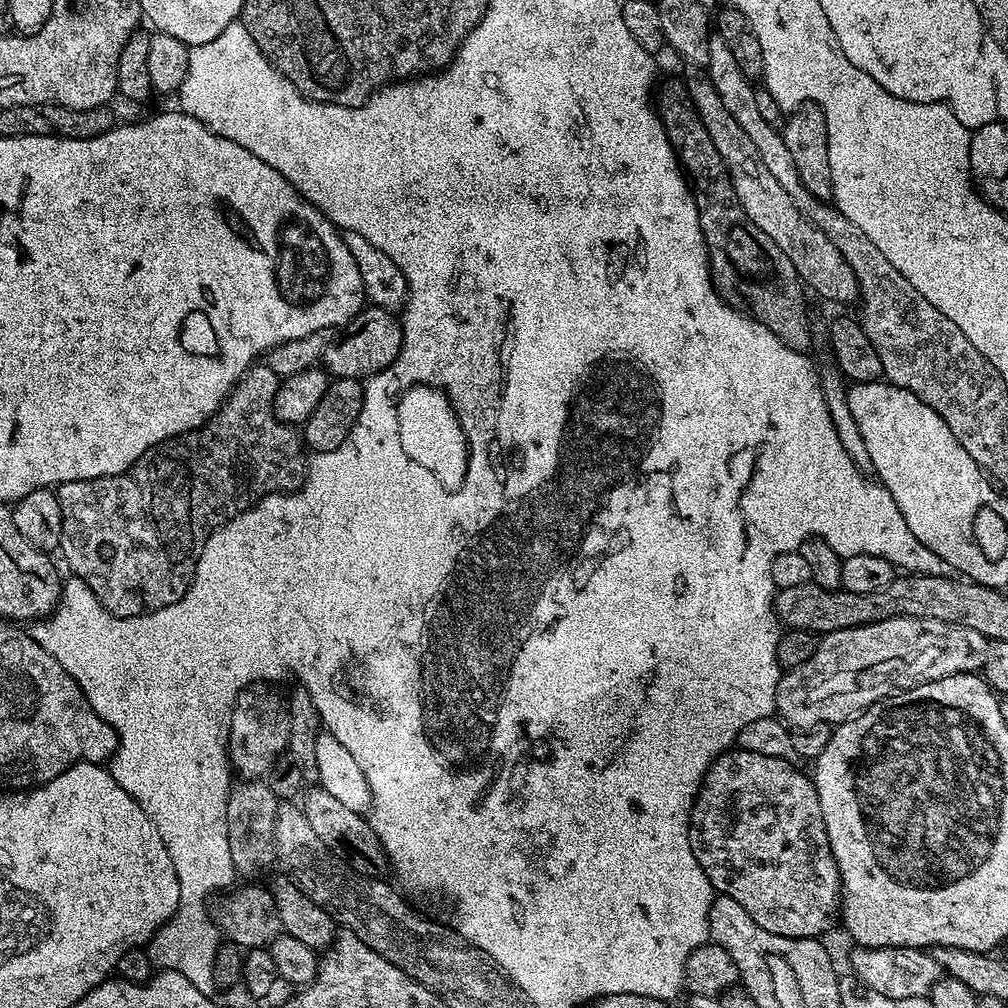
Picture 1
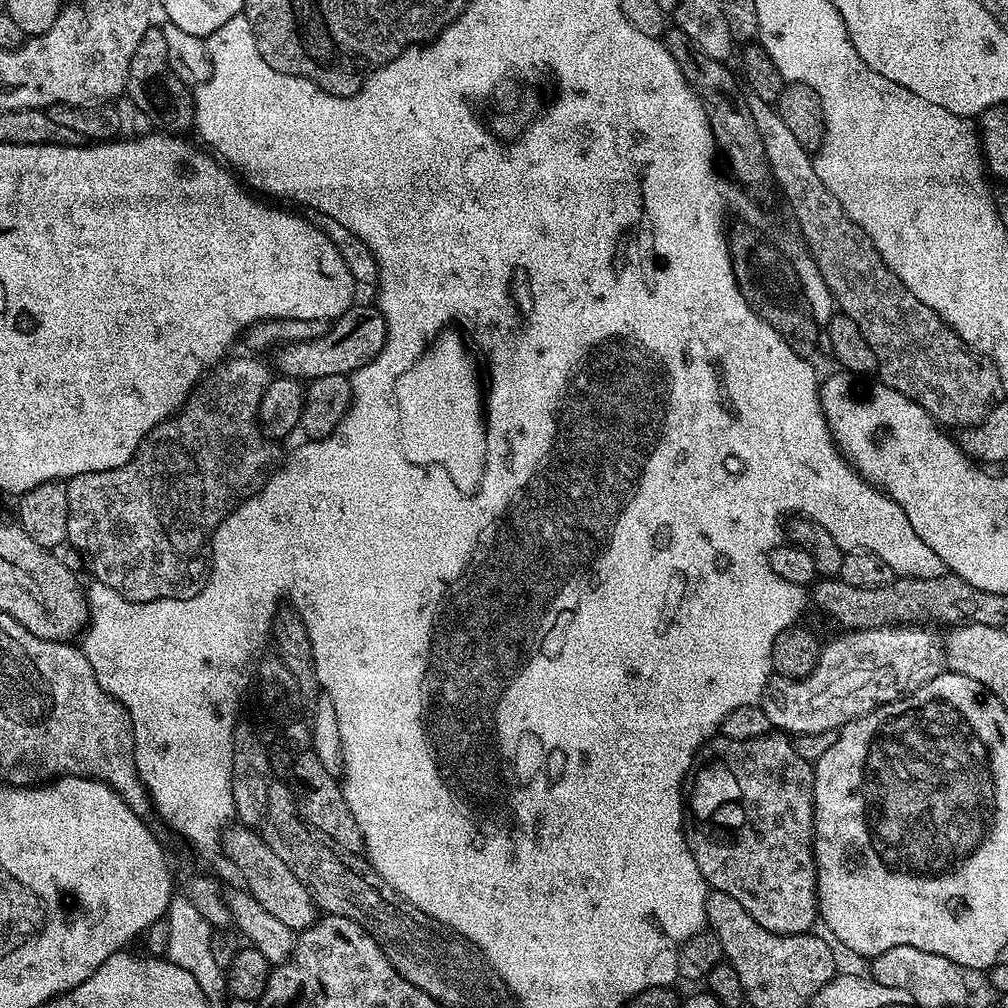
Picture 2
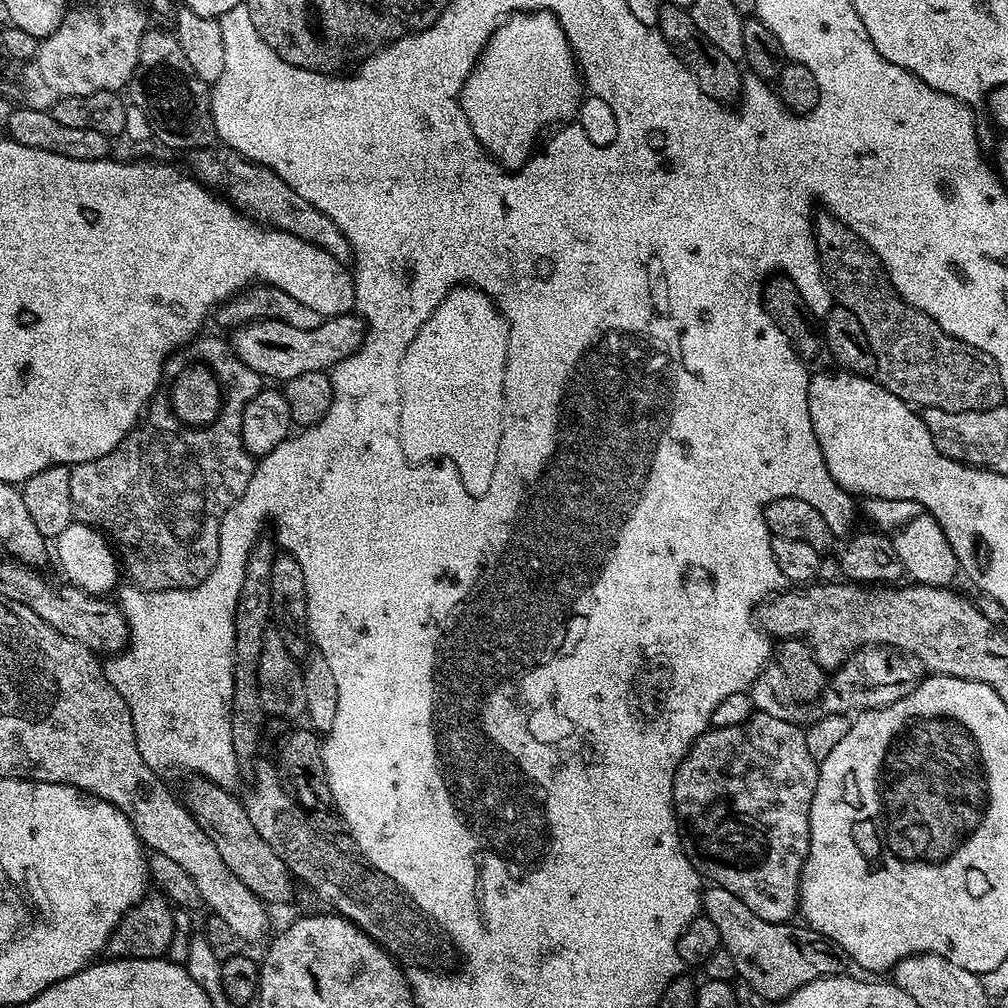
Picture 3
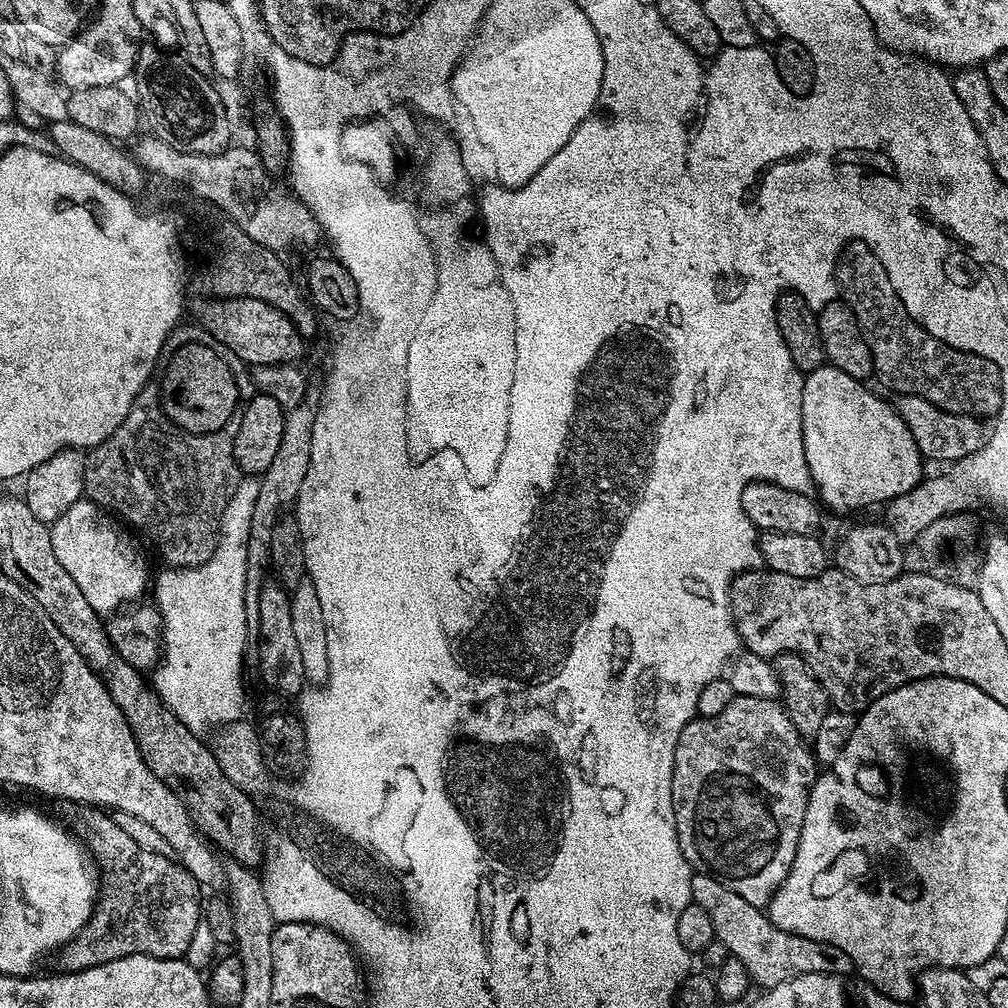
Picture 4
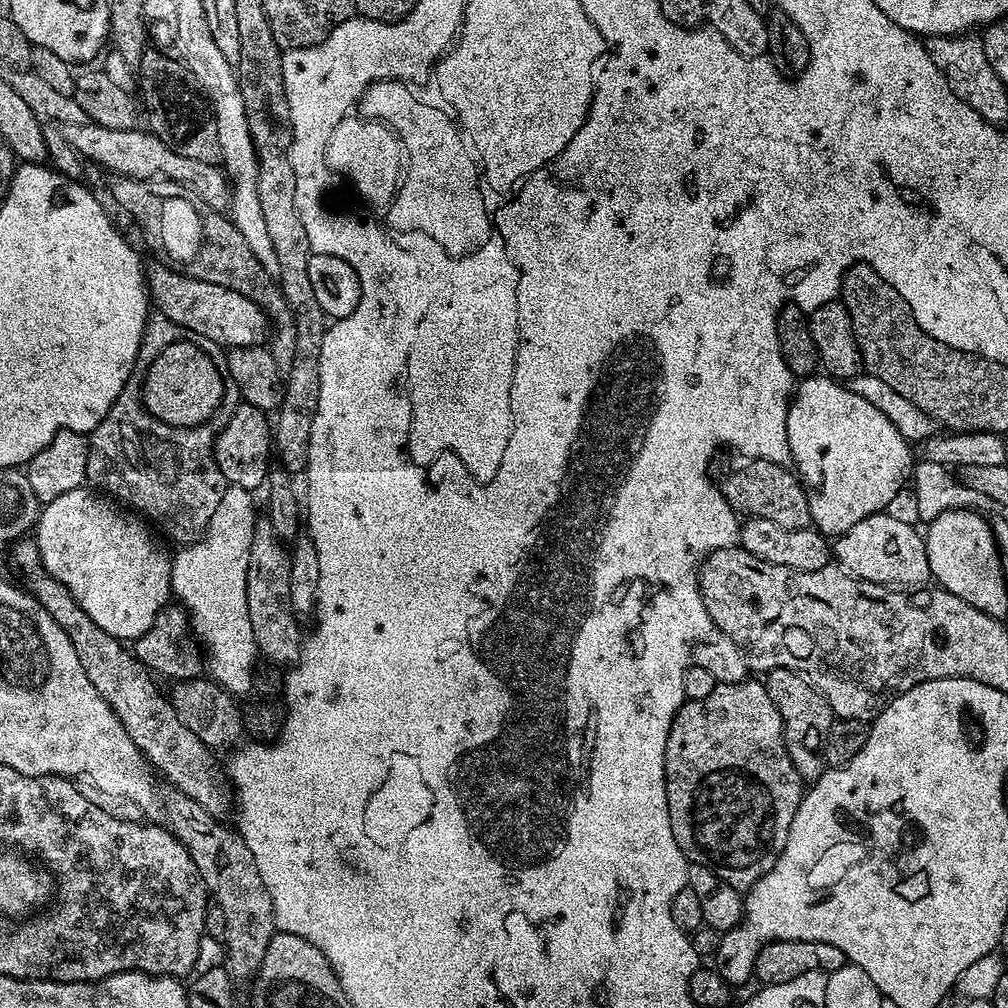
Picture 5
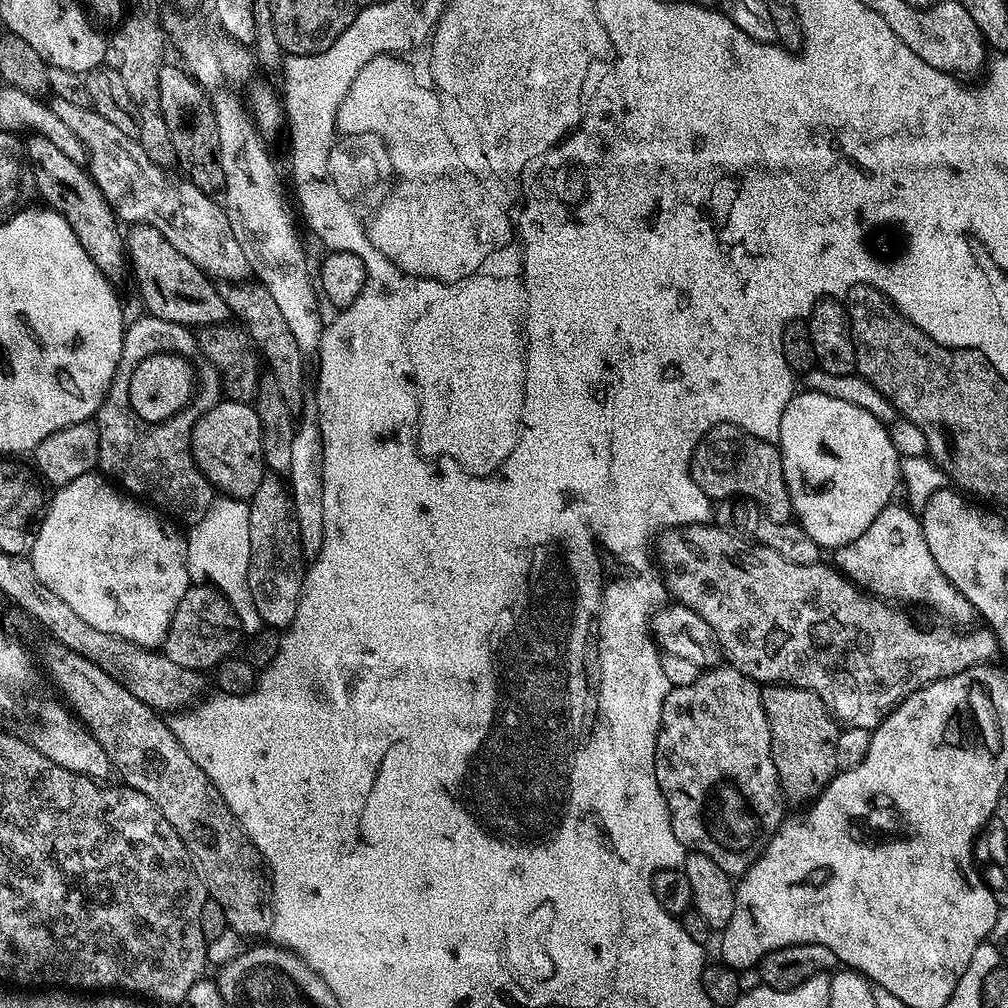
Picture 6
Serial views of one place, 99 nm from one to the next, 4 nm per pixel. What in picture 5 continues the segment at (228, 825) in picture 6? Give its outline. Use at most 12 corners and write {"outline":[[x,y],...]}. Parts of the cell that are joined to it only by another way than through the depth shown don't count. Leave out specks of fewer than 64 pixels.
{"outline":[[175,790],[163,819],[226,914],[228,979],[255,981],[278,931],[235,827]]}

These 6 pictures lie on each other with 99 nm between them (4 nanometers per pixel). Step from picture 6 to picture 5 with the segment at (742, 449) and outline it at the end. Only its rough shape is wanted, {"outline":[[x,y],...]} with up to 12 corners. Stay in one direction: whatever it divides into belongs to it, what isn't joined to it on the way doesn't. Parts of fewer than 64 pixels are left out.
{"outline":[[744,462],[722,491],[737,513],[786,530],[812,515],[795,471]]}

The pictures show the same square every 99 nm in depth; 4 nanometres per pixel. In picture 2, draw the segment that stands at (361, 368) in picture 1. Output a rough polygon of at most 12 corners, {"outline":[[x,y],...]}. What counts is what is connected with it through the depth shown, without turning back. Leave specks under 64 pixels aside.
{"outline":[[353,303],[326,334],[285,343],[279,371],[307,382],[366,366],[386,318]]}

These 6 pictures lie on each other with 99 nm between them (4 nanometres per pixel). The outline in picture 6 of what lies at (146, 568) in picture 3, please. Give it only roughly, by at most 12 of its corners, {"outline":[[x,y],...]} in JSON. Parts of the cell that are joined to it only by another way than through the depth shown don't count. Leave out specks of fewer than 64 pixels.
{"outline":[[132,368],[94,417],[99,471],[188,526],[214,499],[192,457],[198,418],[222,400],[220,371],[159,424],[131,409]]}

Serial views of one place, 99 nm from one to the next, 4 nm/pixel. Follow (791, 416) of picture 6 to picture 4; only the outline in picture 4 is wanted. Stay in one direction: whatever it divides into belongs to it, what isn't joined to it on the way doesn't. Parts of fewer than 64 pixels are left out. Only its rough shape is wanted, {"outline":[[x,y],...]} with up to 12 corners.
{"outline":[[831,366],[802,386],[825,509],[914,490],[924,460],[889,401]]}

